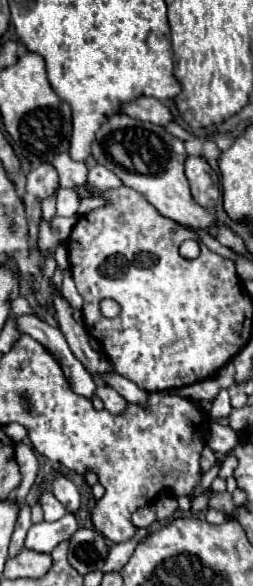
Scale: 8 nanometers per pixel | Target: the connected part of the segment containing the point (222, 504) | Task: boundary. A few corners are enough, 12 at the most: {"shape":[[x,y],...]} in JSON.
{"shape":[[229,492],[211,496],[209,508],[233,512]]}

